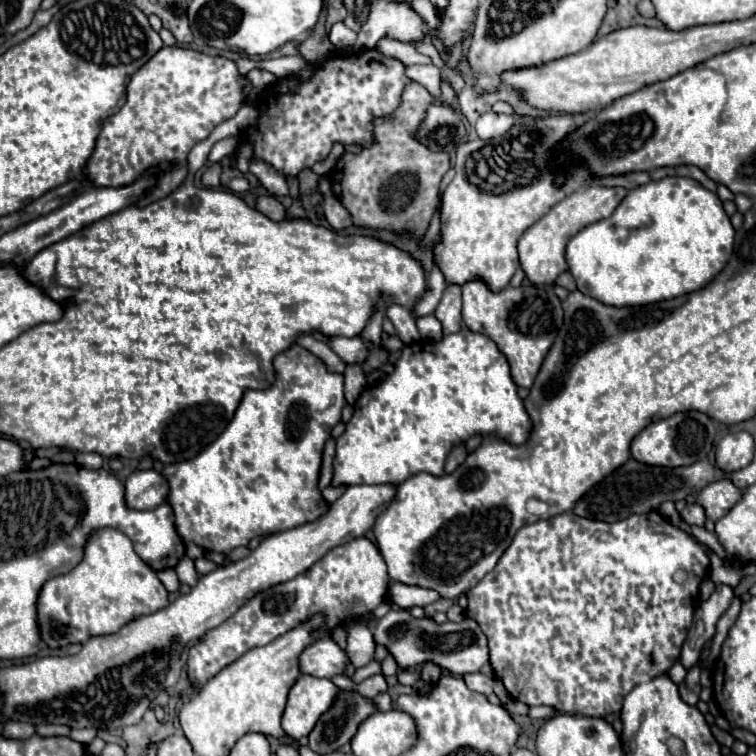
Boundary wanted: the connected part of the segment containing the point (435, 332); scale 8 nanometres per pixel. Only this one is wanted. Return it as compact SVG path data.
M430 315L430 317L420 317L418 321L416 321L416 325L418 325L418 331L420 331L420 335L422 335L422 339L426 339L426 341L430 341L430 343L438 343L440 339L444 339L444 333L442 333L442 325L440 325L440 321L434 317L434 315Z

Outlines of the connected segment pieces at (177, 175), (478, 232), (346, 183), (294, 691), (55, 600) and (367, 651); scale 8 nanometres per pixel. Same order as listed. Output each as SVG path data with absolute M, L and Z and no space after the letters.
M162 47L148 63L144 63L144 67L140 67L140 71L136 71L136 75L132 75L126 89L128 97L124 107L102 123L94 153L84 167L86 181L90 181L94 187L124 187L124 183L132 183L140 171L148 171L148 167L164 167L164 175L156 179L156 187L148 191L148 199L140 199L140 203L134 205L146 207L158 199L168 197L184 183L188 175L186 157L190 149L204 141L216 125L234 117L240 109L244 83L248 83L246 77L240 77L236 63L226 57L210 57L182 47Z
M546 115L528 123L516 123L500 139L490 141L466 141L460 143L456 149L456 175L446 187L442 195L442 209L440 209L440 239L434 245L434 265L444 273L446 285L464 285L468 279L484 279L492 291L502 291L508 287L510 277L518 269L518 251L516 241L520 235L538 219L542 219L552 205L556 205L566 195L578 191L582 185L604 185L604 187L624 187L634 189L646 185L650 181L648 173L630 173L618 177L604 177L604 179L590 179L584 167L570 167L568 181L562 189L554 185L554 173L548 167L548 159L552 155L552 147L570 131L574 129L574 119L570 115Z
M410 83L404 93L402 93L402 105L394 111L394 115L386 119L376 119L376 143L370 149L362 149L358 155L354 153L344 153L334 169L330 171L330 183L334 195L340 199L340 203L348 209L348 213L354 219L356 227L364 229L388 229L392 233L406 231L412 239L420 239L440 201L440 181L444 173L450 169L450 155L440 151L430 151L416 139L416 131L420 129L420 123L424 121L424 115L428 107L432 105L432 95L420 85L420 83Z
M300 675L292 685L282 715L282 729L292 739L308 735L318 717L332 705L338 687L330 679Z
M110 527L96 529L88 535L82 553L82 561L68 575L48 579L38 595L40 641L50 649L62 649L70 643L86 643L92 635L110 635L112 631L120 631L124 623L136 619L136 615L152 615L152 611L168 607L168 591L160 583L156 571L134 553L132 541L124 533Z
M358 623L358 625L352 625L348 629L348 657L352 661L354 667L362 667L366 663L372 661L374 657L374 639L372 639L372 631L366 623Z

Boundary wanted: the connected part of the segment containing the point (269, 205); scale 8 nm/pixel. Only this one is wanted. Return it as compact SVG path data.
M270 195L258 197L256 207L260 213L264 213L272 221L284 221L286 219L286 209L282 207L282 203L276 197L270 197Z

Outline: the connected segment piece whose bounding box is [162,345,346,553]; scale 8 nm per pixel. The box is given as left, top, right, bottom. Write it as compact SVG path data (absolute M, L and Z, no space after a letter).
M292 345L274 357L274 375L276 379L268 389L244 393L230 425L196 459L162 469L170 487L166 501L174 511L176 531L184 541L194 541L208 551L230 553L240 545L248 545L256 535L314 521L326 511L316 481L330 429L340 421L340 413L346 407L344 375L328 371L320 357L300 345Z

